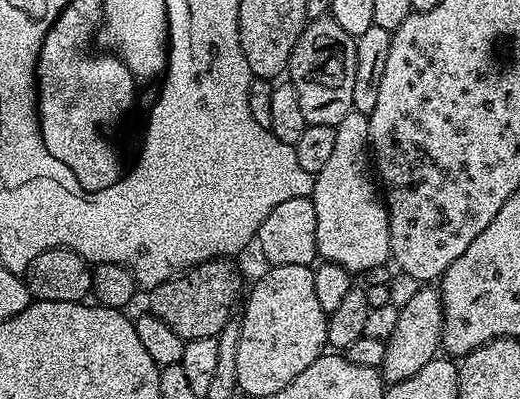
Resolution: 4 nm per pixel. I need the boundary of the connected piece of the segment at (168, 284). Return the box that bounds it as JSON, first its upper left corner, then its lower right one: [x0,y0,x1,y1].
[147,258,246,338]

